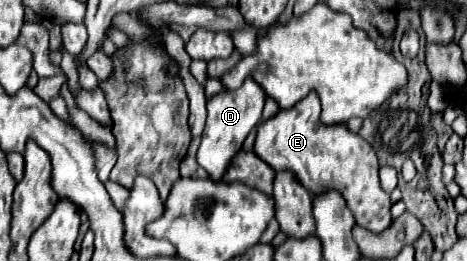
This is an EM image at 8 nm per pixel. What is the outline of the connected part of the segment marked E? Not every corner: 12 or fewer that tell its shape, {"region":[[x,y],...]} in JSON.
{"region":[[309,93],[259,123],[255,153],[311,193],[337,189],[383,231],[377,155]]}

